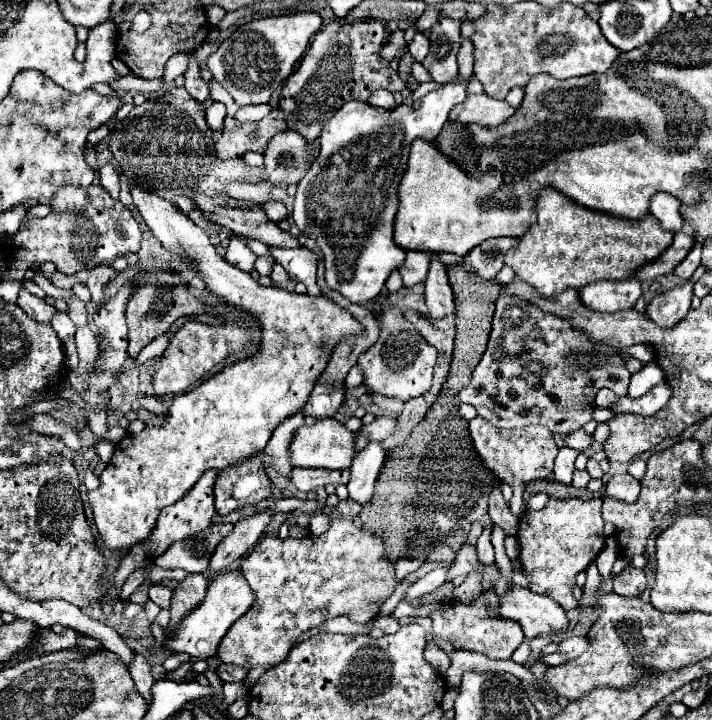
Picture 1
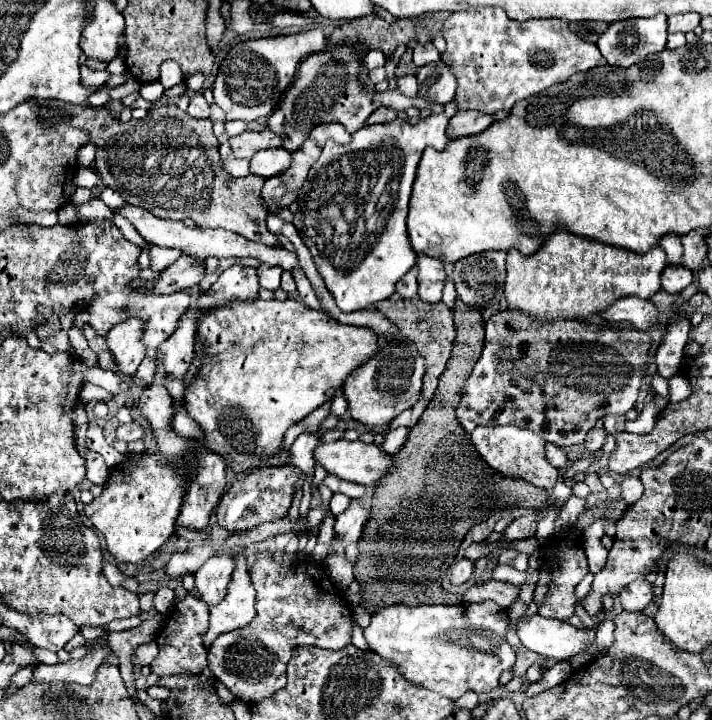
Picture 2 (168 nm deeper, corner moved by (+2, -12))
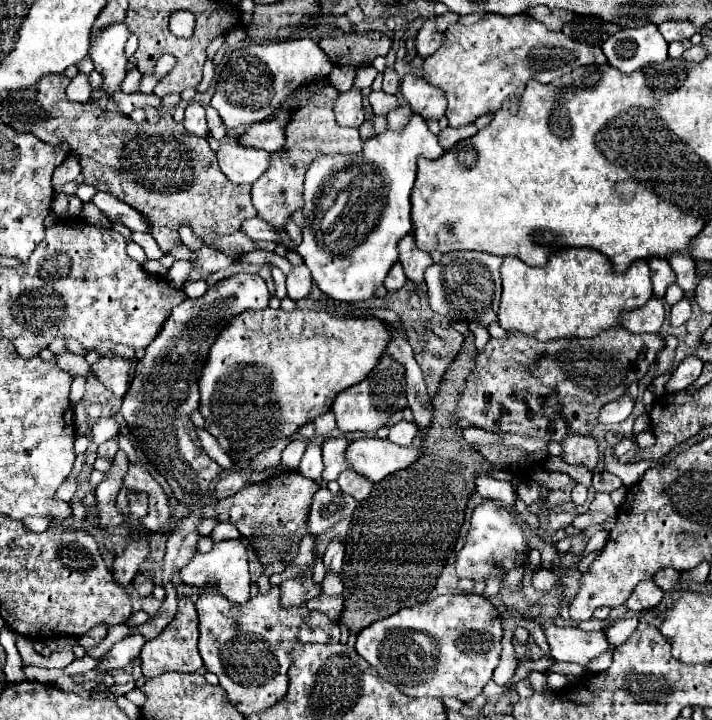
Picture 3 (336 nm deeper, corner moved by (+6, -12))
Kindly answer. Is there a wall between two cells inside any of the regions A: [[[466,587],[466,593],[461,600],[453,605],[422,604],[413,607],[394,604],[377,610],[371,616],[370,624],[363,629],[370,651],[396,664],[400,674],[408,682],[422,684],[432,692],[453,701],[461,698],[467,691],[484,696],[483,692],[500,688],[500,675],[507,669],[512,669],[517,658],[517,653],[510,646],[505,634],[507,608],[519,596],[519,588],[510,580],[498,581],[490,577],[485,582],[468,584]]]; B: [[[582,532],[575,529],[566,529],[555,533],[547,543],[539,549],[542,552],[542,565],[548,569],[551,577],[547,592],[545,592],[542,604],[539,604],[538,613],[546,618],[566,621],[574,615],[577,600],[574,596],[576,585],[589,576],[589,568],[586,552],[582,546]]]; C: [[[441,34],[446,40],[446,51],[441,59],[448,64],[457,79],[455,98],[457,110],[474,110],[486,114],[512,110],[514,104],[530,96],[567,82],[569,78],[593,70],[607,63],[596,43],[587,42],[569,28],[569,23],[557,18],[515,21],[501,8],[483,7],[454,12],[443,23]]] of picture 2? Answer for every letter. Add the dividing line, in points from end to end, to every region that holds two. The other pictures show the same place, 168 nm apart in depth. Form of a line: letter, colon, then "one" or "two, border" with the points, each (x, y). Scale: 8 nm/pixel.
A: two, border (461, 600), (477, 602), (491, 599), (506, 609)
B: one
C: one

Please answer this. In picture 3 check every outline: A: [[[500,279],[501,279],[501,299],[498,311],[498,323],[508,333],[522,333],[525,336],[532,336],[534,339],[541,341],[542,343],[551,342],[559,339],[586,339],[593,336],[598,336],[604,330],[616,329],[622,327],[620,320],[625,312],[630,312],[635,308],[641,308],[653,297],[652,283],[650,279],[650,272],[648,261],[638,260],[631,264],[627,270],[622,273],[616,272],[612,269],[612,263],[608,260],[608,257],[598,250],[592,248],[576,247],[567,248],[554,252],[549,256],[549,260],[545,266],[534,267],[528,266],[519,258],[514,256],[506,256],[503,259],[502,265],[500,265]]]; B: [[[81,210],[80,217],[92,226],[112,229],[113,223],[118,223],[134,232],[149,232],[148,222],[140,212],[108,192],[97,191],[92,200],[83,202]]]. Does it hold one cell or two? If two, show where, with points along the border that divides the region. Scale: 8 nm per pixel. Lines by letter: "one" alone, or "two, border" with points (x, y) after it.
A: one
B: two, border (88, 201), (101, 212), (112, 223)

